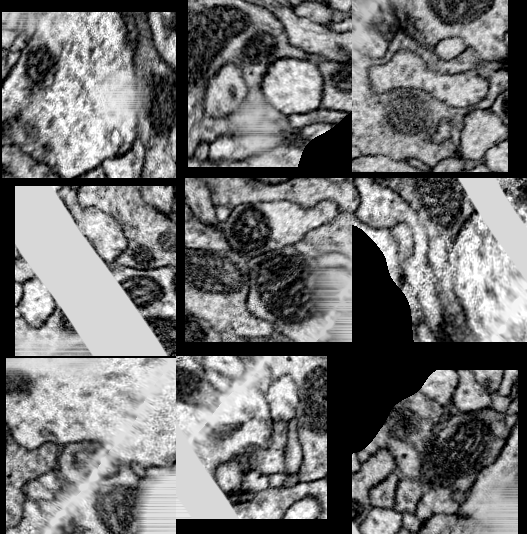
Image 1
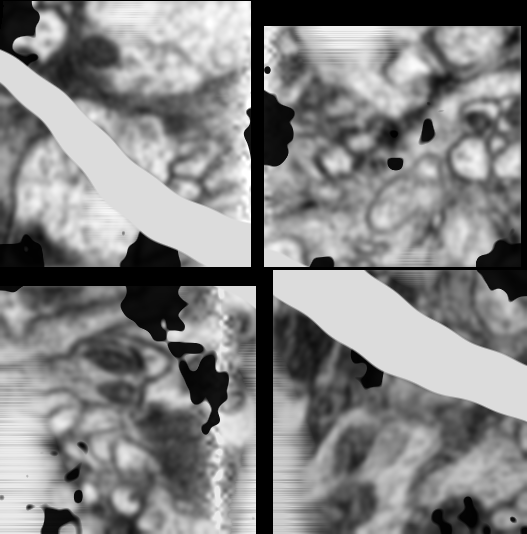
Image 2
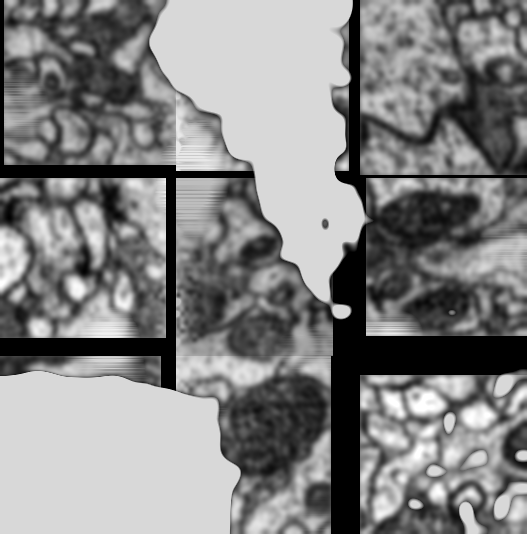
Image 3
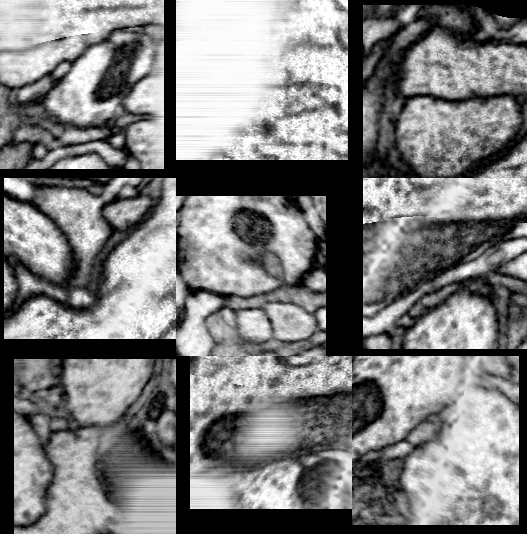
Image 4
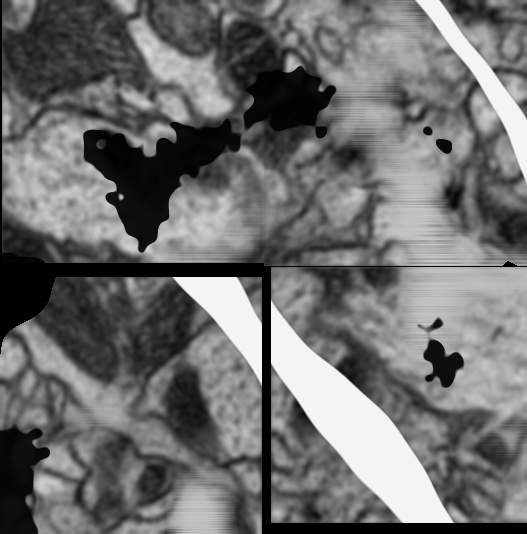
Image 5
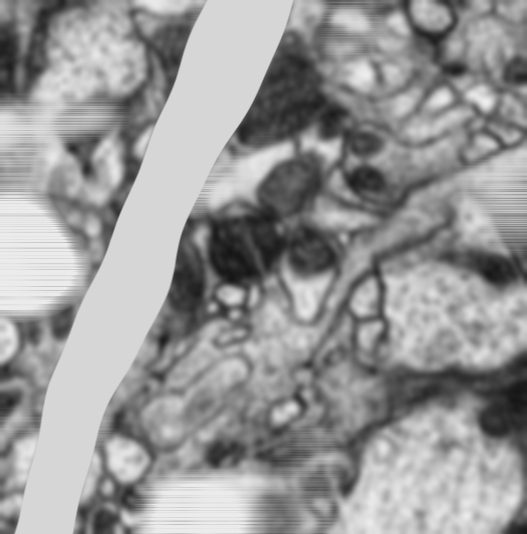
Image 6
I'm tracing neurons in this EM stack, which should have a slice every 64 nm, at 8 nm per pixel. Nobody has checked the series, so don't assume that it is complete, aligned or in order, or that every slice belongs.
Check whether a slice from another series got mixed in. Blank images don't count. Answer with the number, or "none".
4

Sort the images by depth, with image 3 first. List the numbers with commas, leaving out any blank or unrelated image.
3, 5, 2, 6, 1

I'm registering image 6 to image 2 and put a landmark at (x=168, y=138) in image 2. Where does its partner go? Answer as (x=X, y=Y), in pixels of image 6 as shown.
(x=401, y=354)

